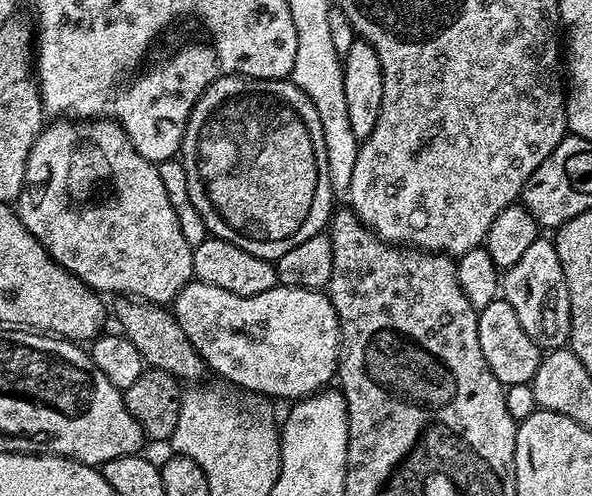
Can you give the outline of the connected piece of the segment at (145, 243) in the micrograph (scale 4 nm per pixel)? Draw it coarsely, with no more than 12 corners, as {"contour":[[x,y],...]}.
{"contour":[[55,119],[21,223],[100,294],[166,306],[193,246],[110,119]]}

